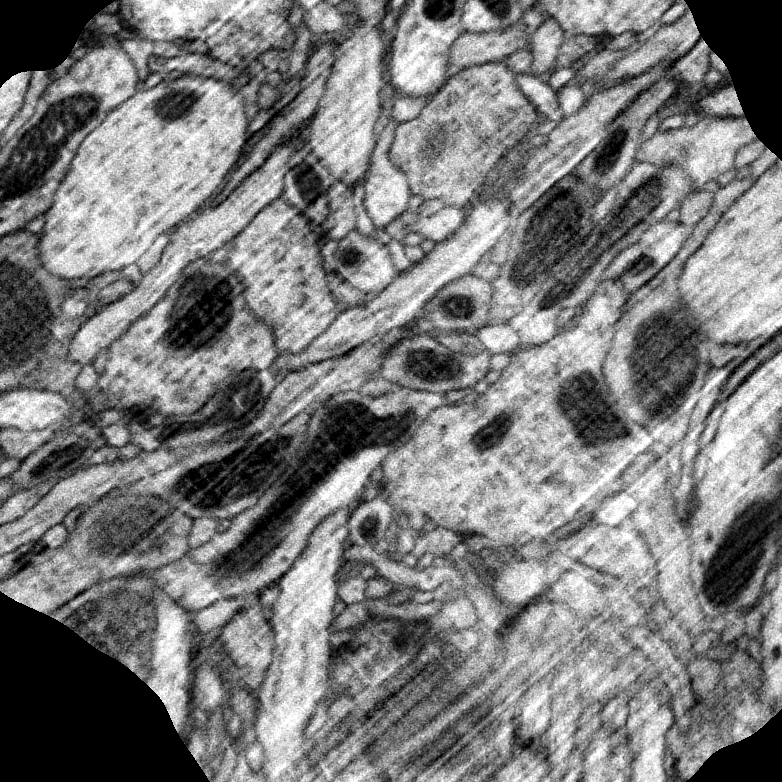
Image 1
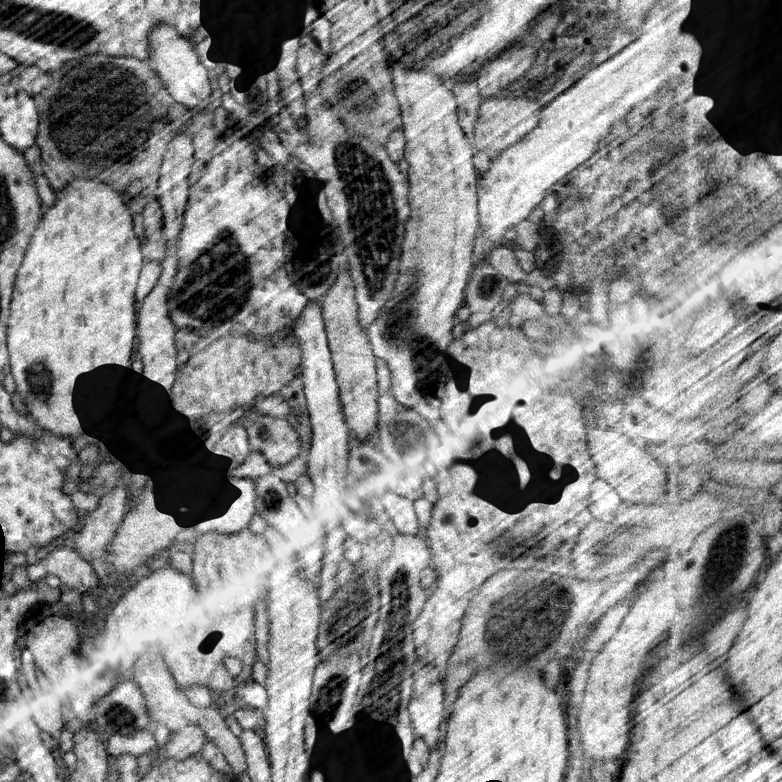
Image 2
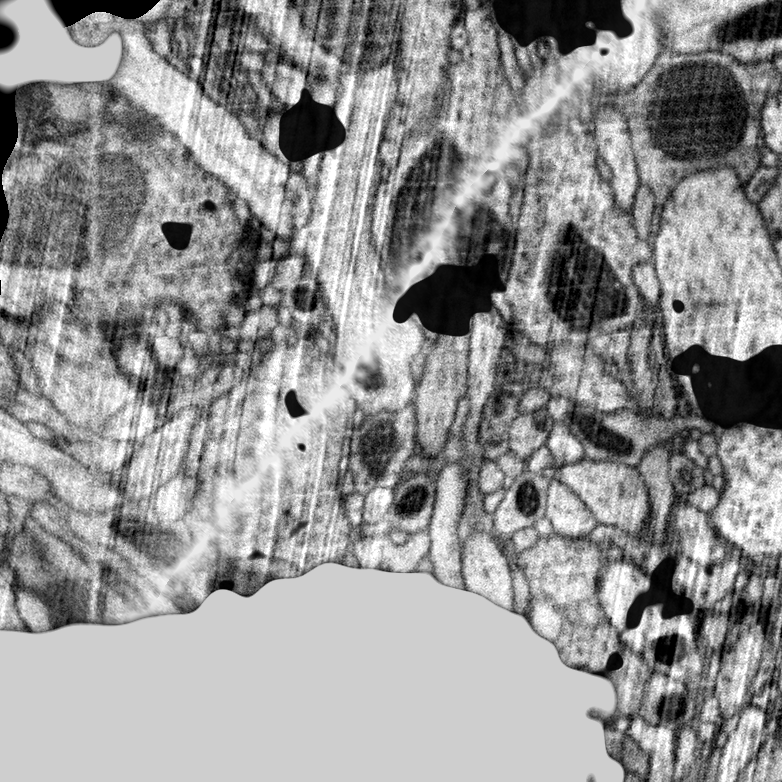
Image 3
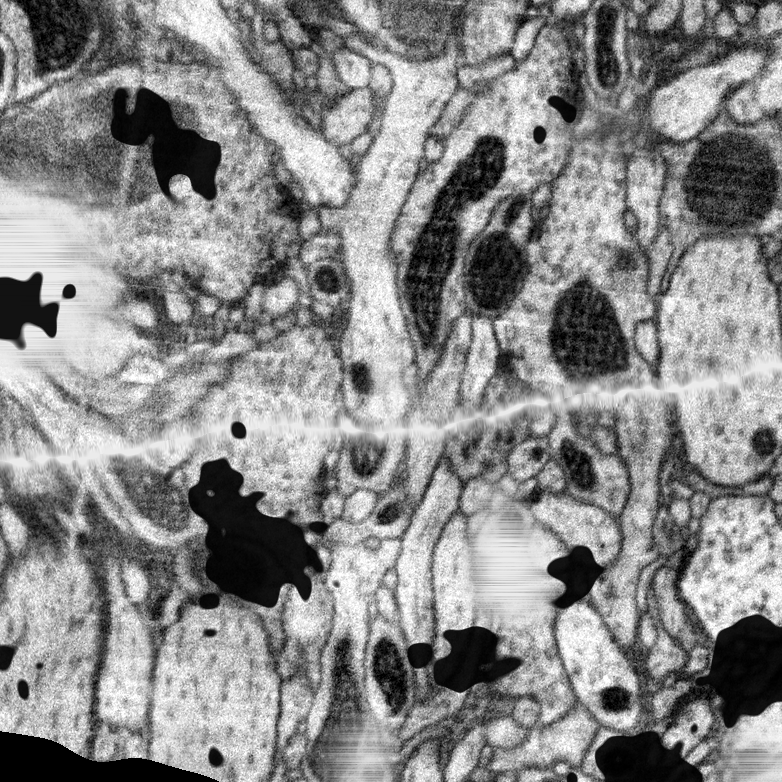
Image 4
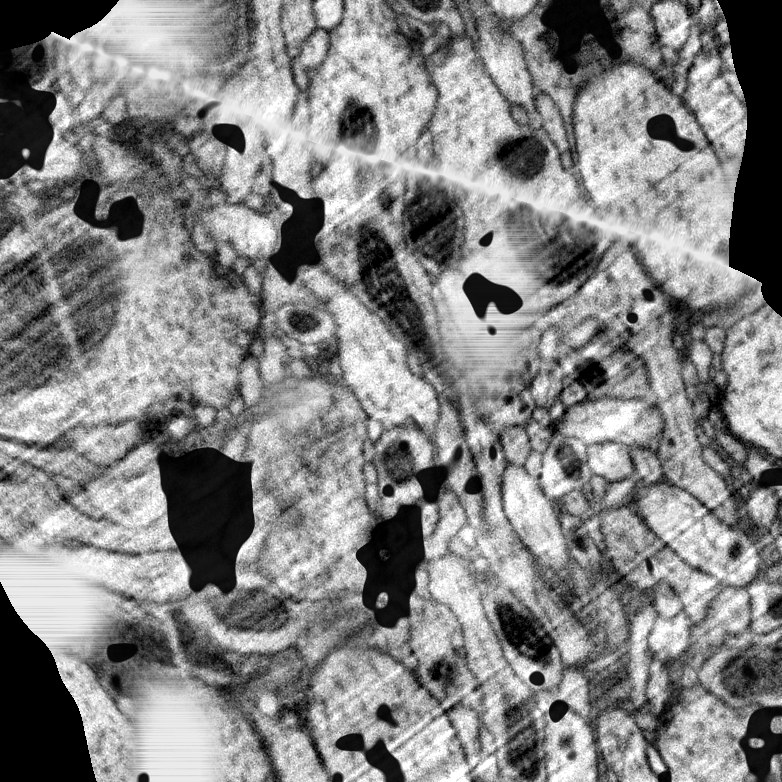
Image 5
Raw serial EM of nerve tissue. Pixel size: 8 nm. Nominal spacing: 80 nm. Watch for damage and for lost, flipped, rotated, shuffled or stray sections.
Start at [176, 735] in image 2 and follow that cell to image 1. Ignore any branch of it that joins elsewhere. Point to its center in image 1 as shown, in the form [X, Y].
[546, 38]

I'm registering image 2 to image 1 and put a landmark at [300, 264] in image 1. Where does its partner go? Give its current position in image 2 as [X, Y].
[243, 390]

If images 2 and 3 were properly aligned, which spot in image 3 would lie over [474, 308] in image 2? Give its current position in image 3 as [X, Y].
[311, 320]

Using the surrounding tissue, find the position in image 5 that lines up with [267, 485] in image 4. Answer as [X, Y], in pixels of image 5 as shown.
[331, 542]

